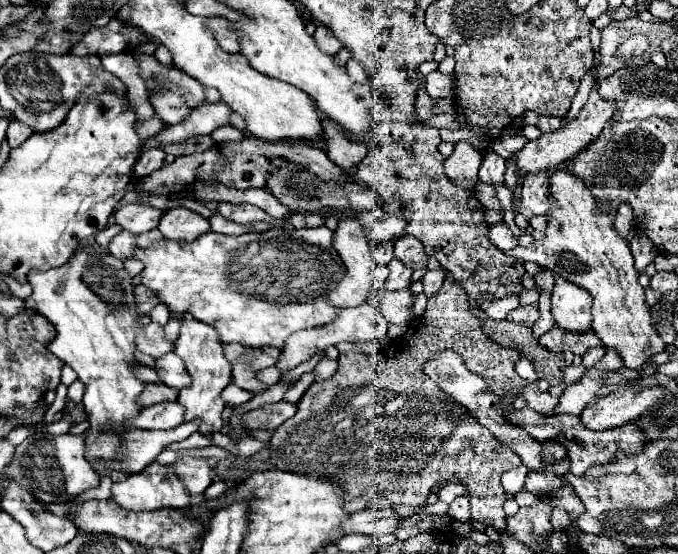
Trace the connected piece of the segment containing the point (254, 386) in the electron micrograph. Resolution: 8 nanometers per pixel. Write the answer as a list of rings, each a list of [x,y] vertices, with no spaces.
[[[234,363],[232,367],[234,367],[234,373],[232,373],[234,383],[236,383],[238,387],[242,387],[242,389],[252,391],[252,393],[258,395],[262,383],[256,379],[256,373],[252,373],[250,367],[248,367],[248,365],[242,365],[242,363]]]

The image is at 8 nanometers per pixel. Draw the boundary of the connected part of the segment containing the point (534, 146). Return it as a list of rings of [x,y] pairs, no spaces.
[[[596,85],[590,93],[590,99],[586,101],[586,105],[582,107],[582,111],[578,113],[578,117],[570,123],[566,123],[562,129],[554,131],[554,133],[544,133],[538,141],[528,141],[526,147],[522,151],[518,151],[518,169],[526,169],[526,173],[532,173],[532,171],[544,171],[546,167],[552,167],[556,163],[562,163],[562,161],[568,161],[572,159],[578,151],[582,151],[588,143],[592,143],[592,139],[596,139],[596,135],[602,131],[604,123],[610,121],[610,115],[612,115],[614,107],[612,103],[604,103],[604,99],[600,99],[596,95]]]

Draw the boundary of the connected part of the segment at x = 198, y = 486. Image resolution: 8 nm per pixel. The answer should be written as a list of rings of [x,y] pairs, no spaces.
[[[184,455],[176,459],[170,467],[174,469],[174,475],[184,483],[190,495],[202,495],[212,483],[212,467],[206,459]]]

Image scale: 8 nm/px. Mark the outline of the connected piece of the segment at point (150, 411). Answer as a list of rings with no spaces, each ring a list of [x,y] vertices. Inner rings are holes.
[[[178,401],[158,403],[140,411],[140,417],[130,419],[128,427],[142,429],[174,429],[184,421],[184,407]]]

